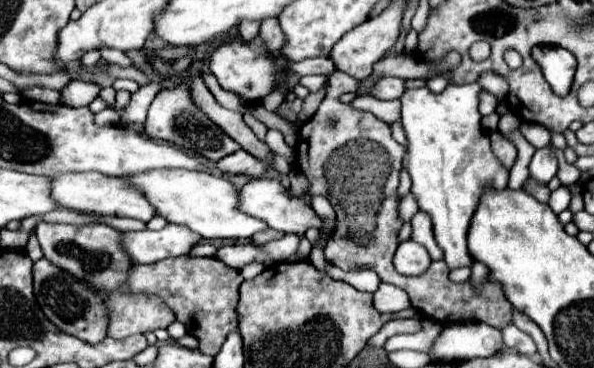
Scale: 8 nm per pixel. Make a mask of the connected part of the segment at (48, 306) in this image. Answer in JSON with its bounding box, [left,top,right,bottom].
[33,258,107,344]

